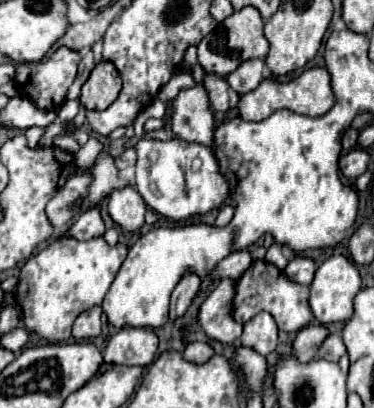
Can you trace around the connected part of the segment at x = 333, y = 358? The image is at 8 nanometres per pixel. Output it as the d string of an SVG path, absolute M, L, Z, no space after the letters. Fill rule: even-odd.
M330 334L324 340L322 348L318 350L318 356L324 358L324 360L330 360L330 362L338 362L344 354L346 354L346 346L344 346L344 342L338 334Z

